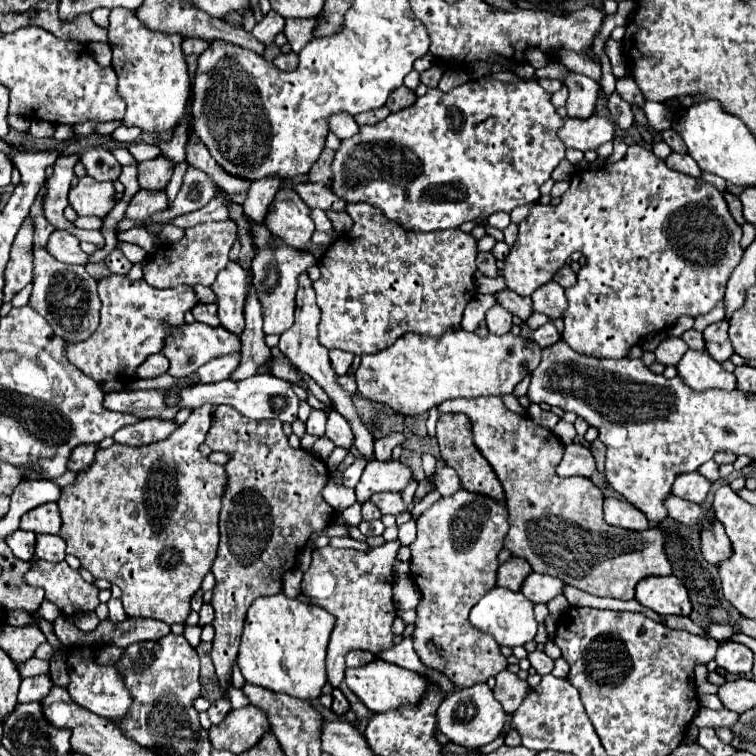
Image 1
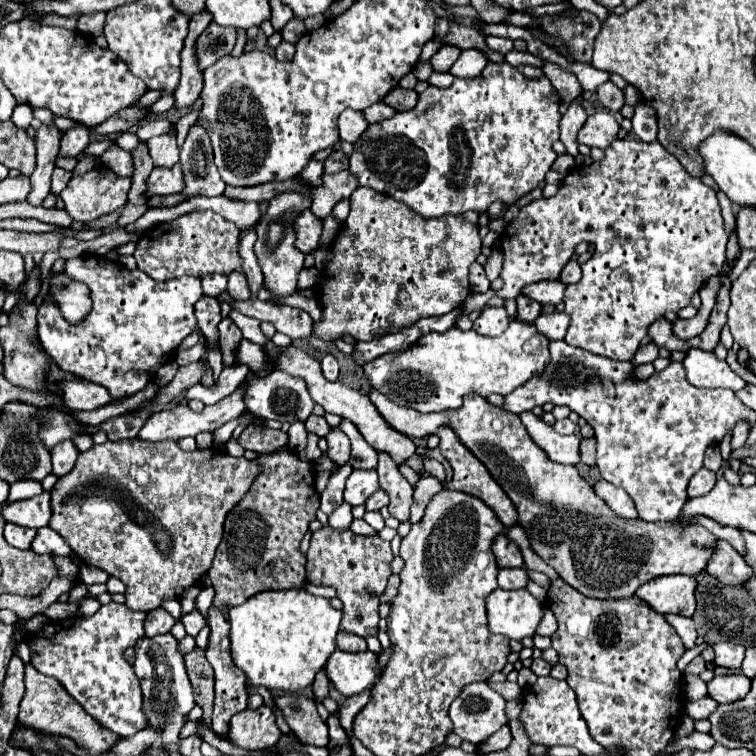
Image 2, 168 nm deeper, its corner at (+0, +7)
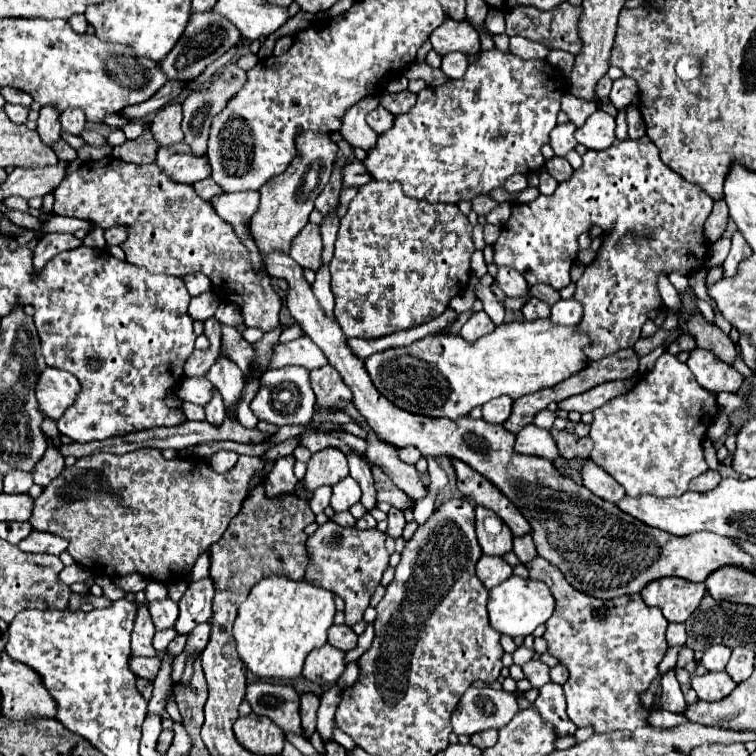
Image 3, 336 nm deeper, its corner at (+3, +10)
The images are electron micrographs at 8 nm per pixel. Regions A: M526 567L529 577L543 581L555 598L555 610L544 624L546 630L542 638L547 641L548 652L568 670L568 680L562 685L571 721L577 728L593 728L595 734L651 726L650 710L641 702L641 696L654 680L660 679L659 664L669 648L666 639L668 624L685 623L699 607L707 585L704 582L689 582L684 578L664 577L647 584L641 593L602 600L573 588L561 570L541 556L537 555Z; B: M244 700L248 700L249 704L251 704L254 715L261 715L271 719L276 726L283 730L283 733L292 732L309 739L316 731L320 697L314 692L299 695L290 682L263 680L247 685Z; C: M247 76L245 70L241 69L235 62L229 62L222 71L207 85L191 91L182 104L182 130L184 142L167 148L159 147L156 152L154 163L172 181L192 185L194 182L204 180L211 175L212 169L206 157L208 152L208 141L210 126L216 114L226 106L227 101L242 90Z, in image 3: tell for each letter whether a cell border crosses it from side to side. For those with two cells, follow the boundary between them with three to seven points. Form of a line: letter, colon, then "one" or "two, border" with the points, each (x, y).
A: two, border (640, 593), (640, 597), (649, 606), (656, 607), (670, 622)
B: two, border (300, 695), (298, 711), (305, 735)
C: two, border (184, 142), (196, 156), (205, 157)

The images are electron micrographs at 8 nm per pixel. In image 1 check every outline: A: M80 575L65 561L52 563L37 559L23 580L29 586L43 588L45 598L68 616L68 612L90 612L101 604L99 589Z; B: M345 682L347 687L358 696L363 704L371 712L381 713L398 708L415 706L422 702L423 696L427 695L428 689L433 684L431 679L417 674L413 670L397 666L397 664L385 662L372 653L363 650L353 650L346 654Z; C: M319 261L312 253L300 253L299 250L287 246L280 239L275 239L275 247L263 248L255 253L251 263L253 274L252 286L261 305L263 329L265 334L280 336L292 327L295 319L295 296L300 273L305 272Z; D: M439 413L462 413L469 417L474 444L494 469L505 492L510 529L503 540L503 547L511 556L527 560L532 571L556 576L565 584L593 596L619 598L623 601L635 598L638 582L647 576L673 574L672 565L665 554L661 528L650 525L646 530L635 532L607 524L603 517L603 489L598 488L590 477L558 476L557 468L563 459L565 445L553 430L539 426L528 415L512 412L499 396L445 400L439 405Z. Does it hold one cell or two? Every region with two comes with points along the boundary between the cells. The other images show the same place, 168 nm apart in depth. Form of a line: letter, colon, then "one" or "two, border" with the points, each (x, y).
A: one
B: two, border (375, 659), (359, 667), (347, 668)
C: one
D: one

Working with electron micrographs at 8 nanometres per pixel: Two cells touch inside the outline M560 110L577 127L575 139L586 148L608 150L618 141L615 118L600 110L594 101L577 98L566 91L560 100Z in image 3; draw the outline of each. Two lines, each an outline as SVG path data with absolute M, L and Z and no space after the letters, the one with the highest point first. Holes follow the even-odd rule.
M566 91L560 100L560 110L567 114L569 121L573 122L577 129L583 126L586 118L598 109L598 105L594 101L577 98L577 96L570 94L569 91Z
M598 109L586 118L585 124L575 132L575 139L592 150L608 150L618 141L616 120L611 114Z

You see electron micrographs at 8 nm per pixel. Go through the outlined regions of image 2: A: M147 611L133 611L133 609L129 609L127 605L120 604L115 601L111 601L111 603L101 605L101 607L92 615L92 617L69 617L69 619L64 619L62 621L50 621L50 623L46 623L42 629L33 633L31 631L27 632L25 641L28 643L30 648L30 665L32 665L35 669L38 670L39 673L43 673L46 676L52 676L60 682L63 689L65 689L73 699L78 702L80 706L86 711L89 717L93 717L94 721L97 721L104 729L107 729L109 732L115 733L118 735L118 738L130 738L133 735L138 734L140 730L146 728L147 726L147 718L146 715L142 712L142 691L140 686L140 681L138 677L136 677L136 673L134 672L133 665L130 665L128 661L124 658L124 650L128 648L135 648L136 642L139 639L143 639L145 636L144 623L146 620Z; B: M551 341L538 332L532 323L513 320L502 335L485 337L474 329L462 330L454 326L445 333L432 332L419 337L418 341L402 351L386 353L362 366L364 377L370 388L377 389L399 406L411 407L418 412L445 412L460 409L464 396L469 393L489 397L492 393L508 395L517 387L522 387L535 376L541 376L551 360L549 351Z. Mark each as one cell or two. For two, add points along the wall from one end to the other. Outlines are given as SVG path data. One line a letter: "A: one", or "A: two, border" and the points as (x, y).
A: one
B: one

